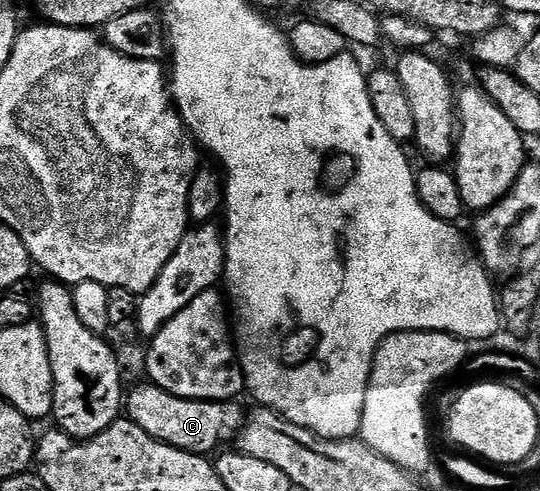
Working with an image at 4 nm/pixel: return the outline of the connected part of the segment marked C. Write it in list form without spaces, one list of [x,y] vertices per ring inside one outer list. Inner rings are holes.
[[[141,382],[127,393],[126,416],[138,426],[142,426],[146,434],[150,434],[155,440],[161,440],[163,444],[187,452],[212,454],[223,449],[227,440],[228,443],[235,441],[240,435],[246,412],[238,405],[239,403],[227,400],[183,400],[180,396],[162,390],[156,384]]]

